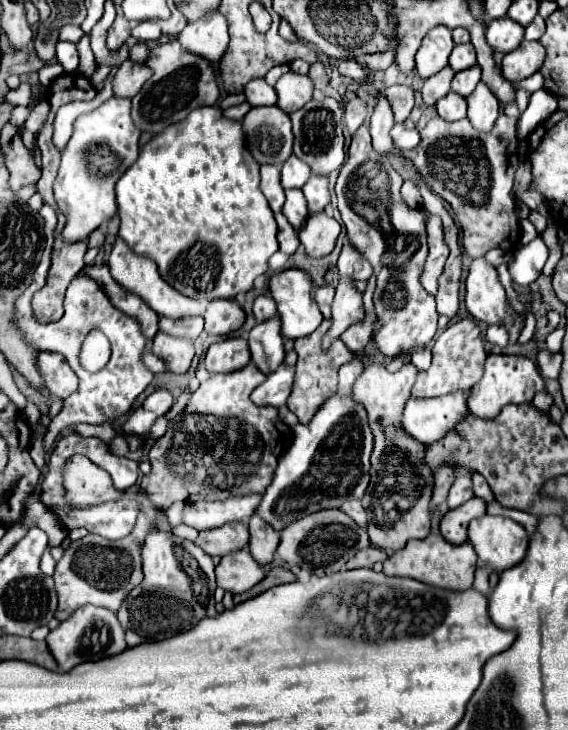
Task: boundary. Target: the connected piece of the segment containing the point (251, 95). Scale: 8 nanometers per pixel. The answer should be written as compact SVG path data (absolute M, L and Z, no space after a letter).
M251 80L245 86L245 96L251 106L273 106L277 104L275 88L271 88L265 80Z

